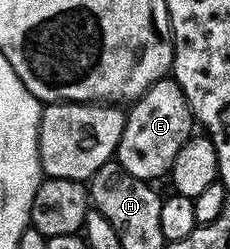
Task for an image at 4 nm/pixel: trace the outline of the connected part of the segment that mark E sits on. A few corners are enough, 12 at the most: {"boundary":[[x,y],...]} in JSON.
{"boundary":[[172,76],[132,102],[116,164],[164,178],[195,129]]}

